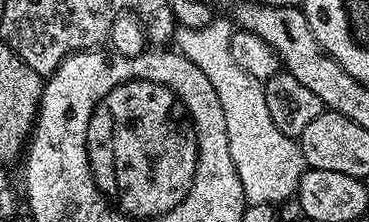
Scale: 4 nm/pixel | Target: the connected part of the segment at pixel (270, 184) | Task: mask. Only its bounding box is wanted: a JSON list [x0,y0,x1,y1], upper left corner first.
[175,16,307,206]

